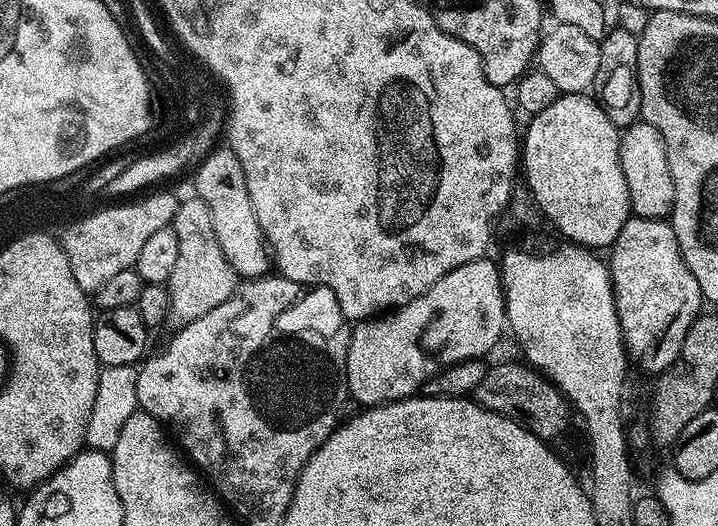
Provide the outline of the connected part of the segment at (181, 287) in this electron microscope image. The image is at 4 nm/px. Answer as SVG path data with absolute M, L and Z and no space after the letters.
M189 195L189 200L181 199L176 205L176 213L171 228L178 234L178 259L171 272L166 289L168 291L167 319L183 326L202 318L214 306L222 306L226 298L234 294L238 283L236 271L226 262L222 246L214 234L214 218L210 218L210 206L198 195Z

